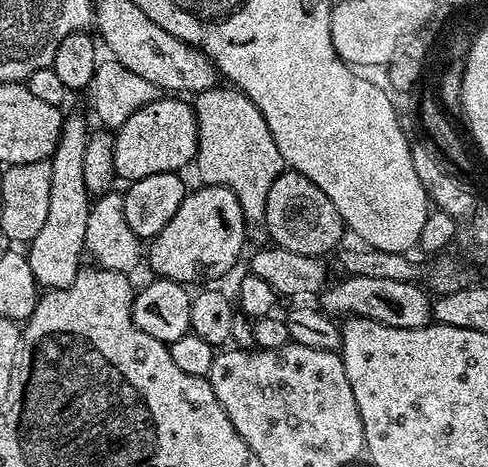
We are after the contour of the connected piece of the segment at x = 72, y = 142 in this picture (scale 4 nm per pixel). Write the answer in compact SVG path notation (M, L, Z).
M66 117L62 134L49 161L51 164L51 203L47 205L47 222L43 222L39 234L28 241L27 255L31 262L31 274L42 289L66 288L75 282L83 270L81 256L86 255L87 214L91 207L91 193L85 188L83 160L88 144L89 129L81 118Z

